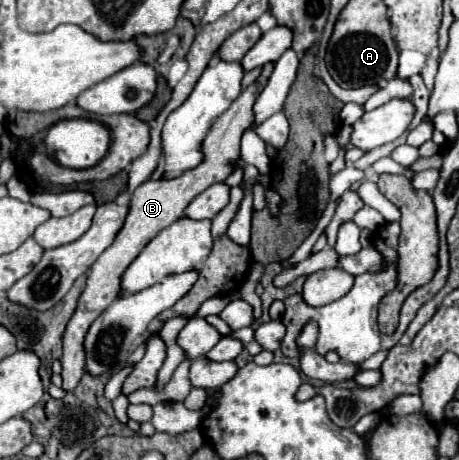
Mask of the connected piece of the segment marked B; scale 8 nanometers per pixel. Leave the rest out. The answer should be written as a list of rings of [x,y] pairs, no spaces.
[[[264,64],[262,74],[256,78],[256,82],[250,84],[246,88],[246,92],[242,92],[232,102],[228,112],[224,112],[224,116],[220,116],[220,120],[216,120],[216,124],[212,124],[212,132],[208,134],[208,140],[204,140],[204,164],[196,166],[192,172],[184,172],[184,176],[180,176],[180,180],[146,180],[132,194],[124,226],[118,230],[112,246],[106,248],[100,254],[100,258],[92,264],[88,280],[86,280],[86,288],[78,298],[76,312],[70,318],[70,322],[66,324],[66,330],[62,336],[64,352],[60,358],[60,362],[62,362],[62,388],[66,392],[72,392],[78,386],[80,378],[84,376],[84,344],[82,344],[84,336],[86,336],[90,324],[120,296],[120,280],[122,280],[124,270],[132,264],[132,260],[144,250],[144,246],[160,230],[164,230],[166,226],[170,226],[172,222],[176,222],[184,214],[184,208],[200,192],[204,192],[212,184],[224,182],[228,178],[228,174],[232,172],[232,168],[228,168],[228,160],[236,160],[236,156],[240,156],[242,132],[252,126],[252,104],[254,104],[256,96],[260,94],[260,88],[264,88],[264,84],[268,82],[270,74],[272,74],[272,64]]]

